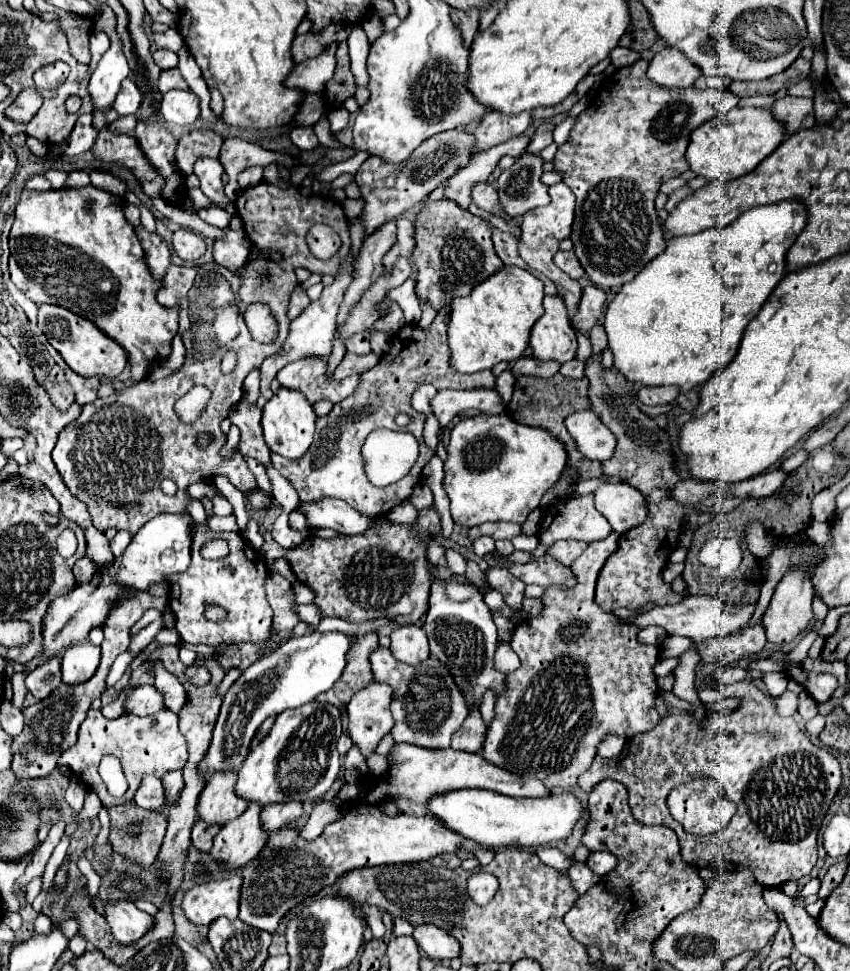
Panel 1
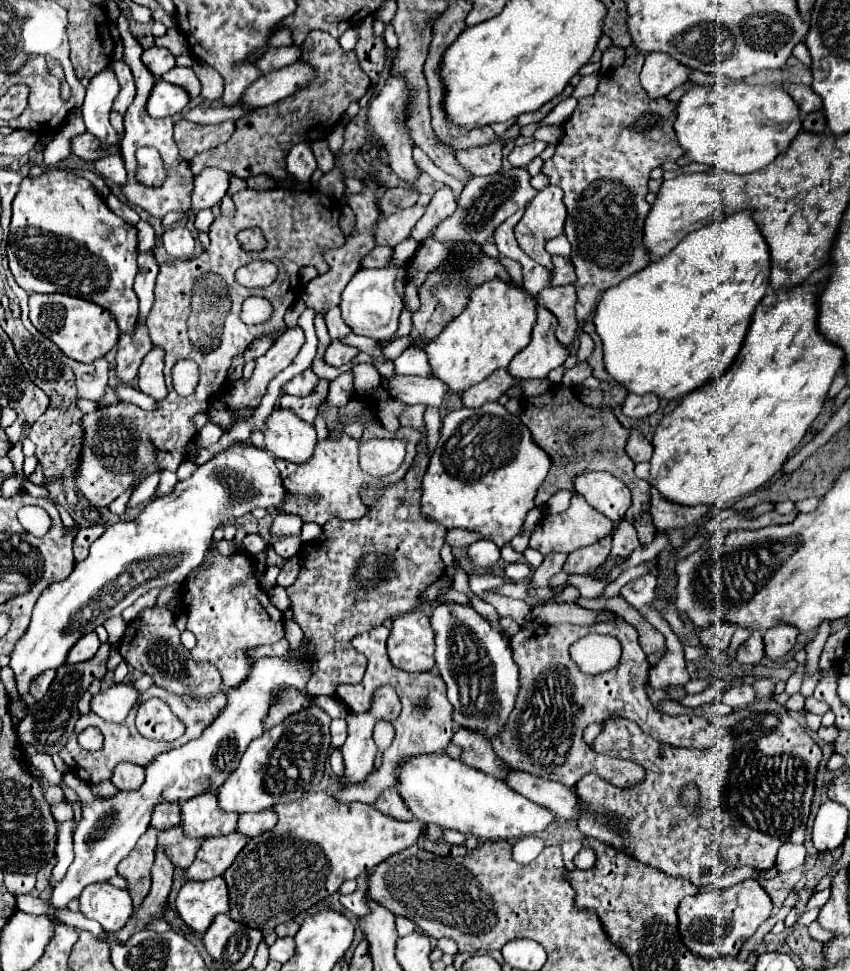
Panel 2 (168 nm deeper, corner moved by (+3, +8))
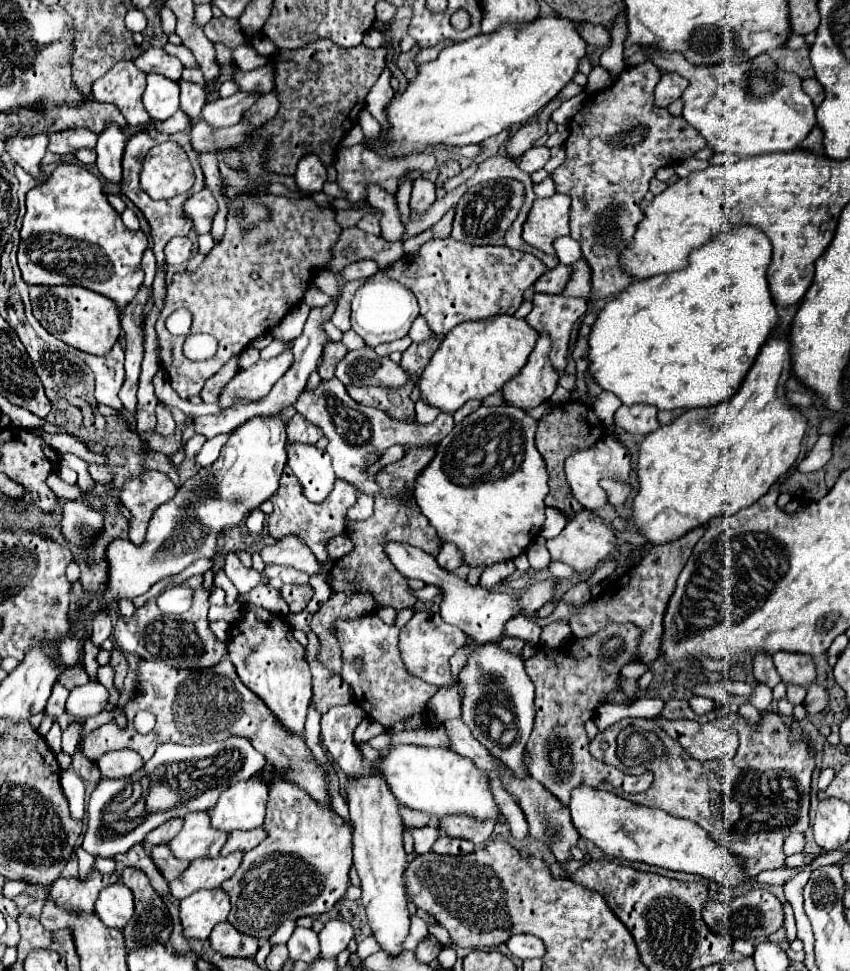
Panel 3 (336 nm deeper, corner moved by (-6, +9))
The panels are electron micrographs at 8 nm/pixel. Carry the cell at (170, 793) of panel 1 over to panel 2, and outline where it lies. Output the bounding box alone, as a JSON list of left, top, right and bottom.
[151,801,181,831]

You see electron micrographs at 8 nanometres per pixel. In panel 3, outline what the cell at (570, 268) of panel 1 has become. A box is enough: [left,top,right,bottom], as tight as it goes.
[534,264,572,294]

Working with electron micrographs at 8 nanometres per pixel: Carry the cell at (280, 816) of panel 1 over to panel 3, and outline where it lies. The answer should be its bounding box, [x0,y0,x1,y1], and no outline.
[220,828,266,856]

